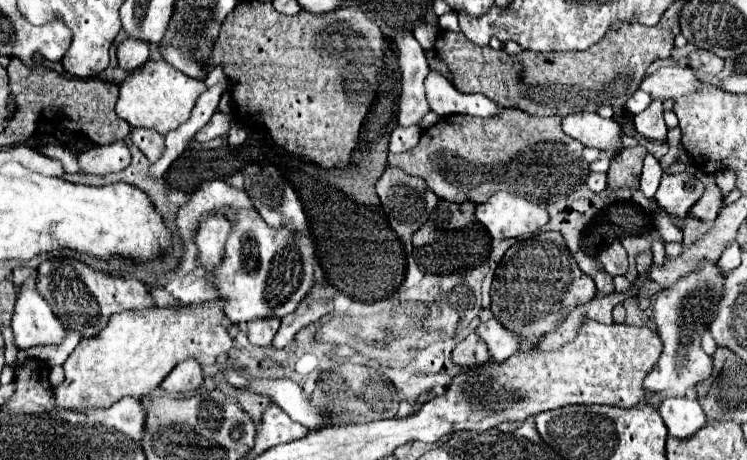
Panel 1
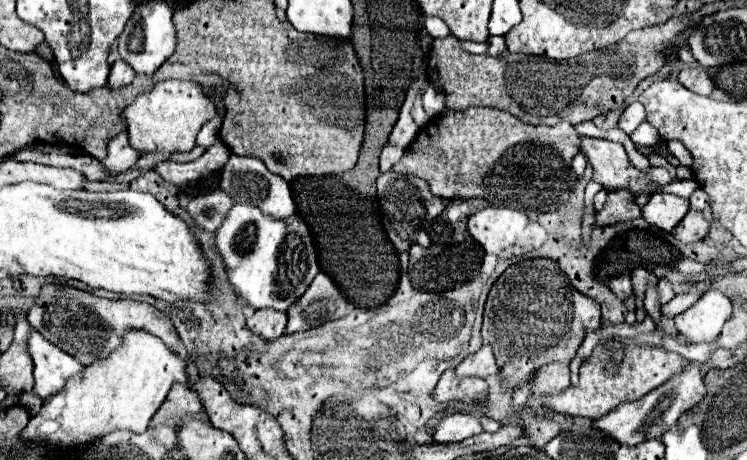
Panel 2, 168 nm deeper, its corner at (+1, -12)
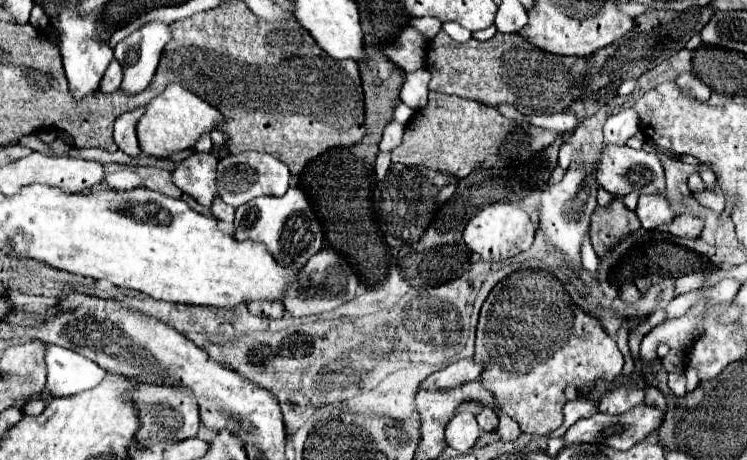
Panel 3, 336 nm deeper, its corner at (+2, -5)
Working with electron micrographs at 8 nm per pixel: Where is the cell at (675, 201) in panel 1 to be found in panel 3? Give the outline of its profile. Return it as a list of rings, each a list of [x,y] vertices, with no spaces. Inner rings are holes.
[[[640,195],[636,215],[644,229],[656,229],[674,219],[674,207],[664,195]]]

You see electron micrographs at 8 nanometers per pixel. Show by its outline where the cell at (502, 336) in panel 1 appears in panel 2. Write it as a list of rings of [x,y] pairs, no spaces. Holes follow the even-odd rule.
[[[485,344],[479,352],[469,354],[457,368],[455,374],[459,378],[467,378],[467,376],[477,376],[477,378],[489,378],[489,376],[497,376],[499,374],[499,366],[495,364],[495,356],[493,350],[489,348],[489,344]]]

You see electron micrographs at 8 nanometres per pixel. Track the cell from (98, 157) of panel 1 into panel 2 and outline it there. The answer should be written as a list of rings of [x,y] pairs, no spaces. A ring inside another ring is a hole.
[[[121,132],[113,140],[109,140],[109,154],[103,160],[103,164],[109,172],[125,172],[131,166],[135,166],[139,156],[141,154],[135,148],[129,146],[127,132]]]

